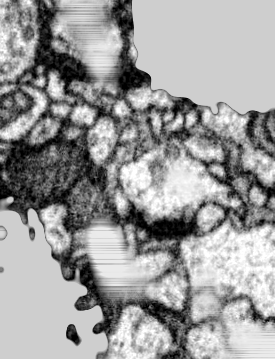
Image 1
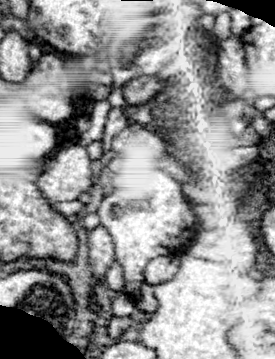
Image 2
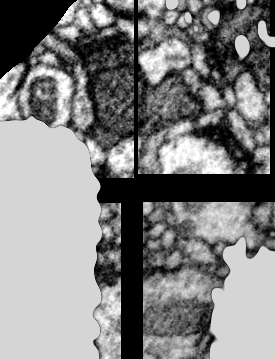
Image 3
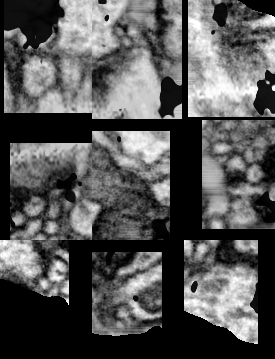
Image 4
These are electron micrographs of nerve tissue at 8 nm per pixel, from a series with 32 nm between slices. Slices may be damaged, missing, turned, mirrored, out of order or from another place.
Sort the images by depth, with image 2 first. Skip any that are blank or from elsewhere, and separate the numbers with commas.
2, 1, 3, 4

